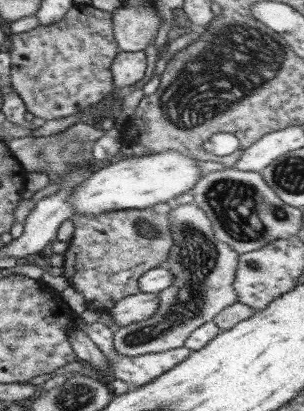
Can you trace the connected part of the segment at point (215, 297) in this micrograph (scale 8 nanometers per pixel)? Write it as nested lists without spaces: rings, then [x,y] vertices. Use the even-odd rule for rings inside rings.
[[[192,202],[169,205],[167,219],[173,245],[160,267],[171,272],[173,281],[169,287],[157,293],[159,305],[149,319],[114,330],[113,349],[127,357],[161,353],[183,346],[185,338],[194,329],[212,321],[213,316],[237,301],[233,280],[238,254],[223,241],[215,239],[215,233],[211,231],[211,221],[203,213],[203,209]]]

